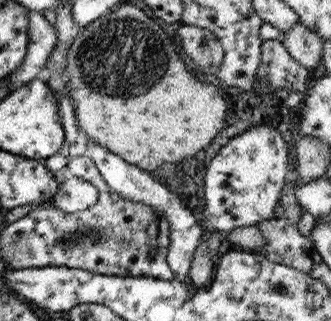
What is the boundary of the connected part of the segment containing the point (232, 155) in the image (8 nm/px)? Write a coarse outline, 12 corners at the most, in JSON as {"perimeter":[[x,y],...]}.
{"perimeter":[[250,126],[203,172],[203,230],[274,218],[290,177],[280,134]]}

